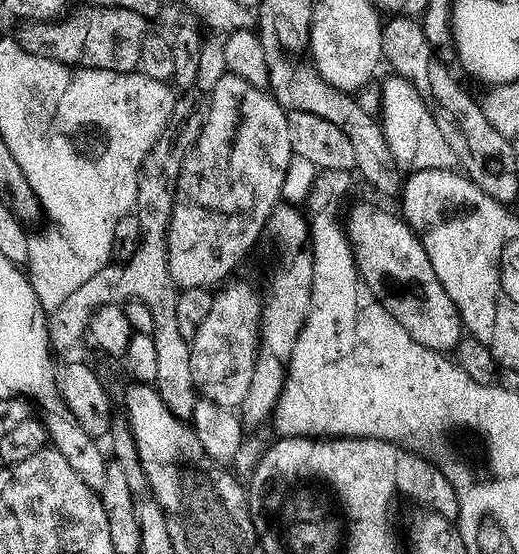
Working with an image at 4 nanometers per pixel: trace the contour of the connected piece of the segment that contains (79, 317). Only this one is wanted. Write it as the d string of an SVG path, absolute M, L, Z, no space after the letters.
M218 37L206 39L201 48L201 61L197 64L197 80L194 87L180 93L175 100L175 107L169 116L169 124L165 124L165 132L157 136L157 144L145 156L137 176L137 200L134 213L140 220L140 244L129 259L112 261L97 276L91 277L81 288L61 303L61 308L50 311L47 320L47 335L51 341L52 351L71 350L90 331L91 317L102 306L122 306L124 302L140 302L149 308L153 316L155 343L157 344L157 376L154 387L159 391L165 408L173 416L184 420L190 419L197 401L197 391L193 384L193 364L191 363L191 343L181 336L177 324L177 287L169 272L169 252L167 237L169 224L173 216L173 204L177 192L177 180L181 176L181 168L185 164L185 156L197 144L197 136L201 136L201 128L205 128L205 120L211 103L210 94L217 88L217 80L228 73L225 60L226 45Z

